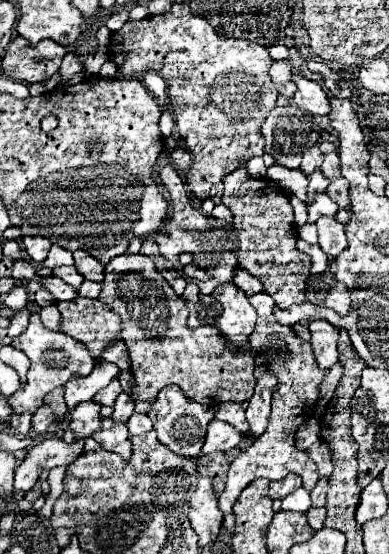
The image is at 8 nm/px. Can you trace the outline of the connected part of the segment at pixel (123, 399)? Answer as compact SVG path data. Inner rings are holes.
M123 392L123 394L119 394L117 400L115 400L113 416L111 416L111 418L113 418L115 422L127 422L127 420L131 418L131 414L133 414L133 408L135 408L133 398Z

